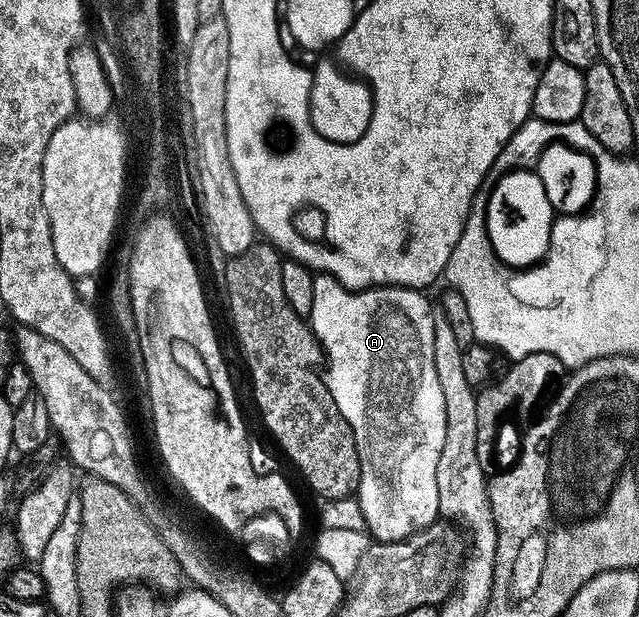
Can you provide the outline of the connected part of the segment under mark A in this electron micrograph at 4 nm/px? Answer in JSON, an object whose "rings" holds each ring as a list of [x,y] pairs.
{"rings":[[[314,275],[315,293],[312,311],[308,322],[314,330],[314,336],[322,345],[324,352],[324,374],[326,384],[336,401],[336,409],[348,421],[352,437],[356,441],[356,453],[360,457],[360,481],[356,498],[360,513],[364,513],[366,531],[379,543],[399,543],[409,535],[415,535],[439,518],[438,494],[436,493],[436,464],[440,461],[440,449],[444,449],[444,392],[440,389],[440,380],[436,377],[436,357],[434,356],[434,311],[421,290],[412,287],[365,287],[363,291],[352,291],[340,285],[331,275]]]}

